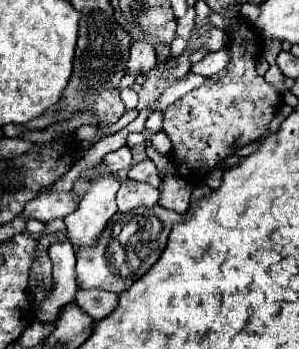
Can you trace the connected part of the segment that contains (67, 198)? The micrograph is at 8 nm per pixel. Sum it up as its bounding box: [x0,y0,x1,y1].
[23,192,75,224]

